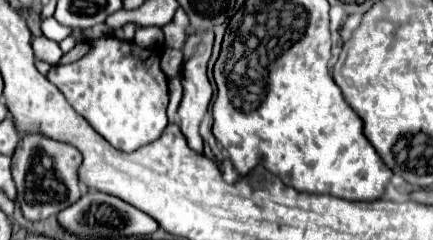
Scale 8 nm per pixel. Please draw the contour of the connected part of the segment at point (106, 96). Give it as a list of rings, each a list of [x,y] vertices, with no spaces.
[[[94,38],[88,44],[88,54],[78,62],[52,66],[48,80],[58,86],[70,106],[114,148],[132,152],[160,138],[168,124],[168,82],[160,68],[160,50],[142,48],[118,38]]]

